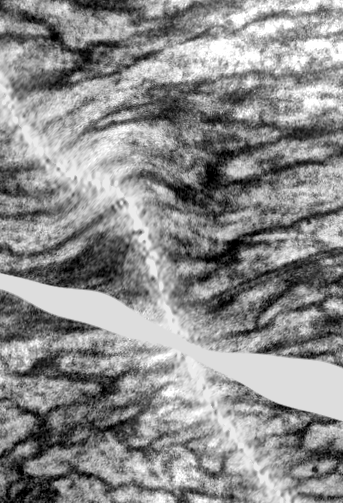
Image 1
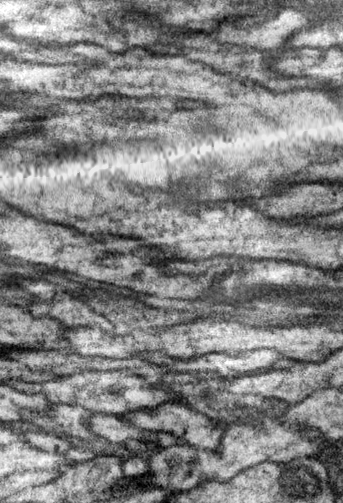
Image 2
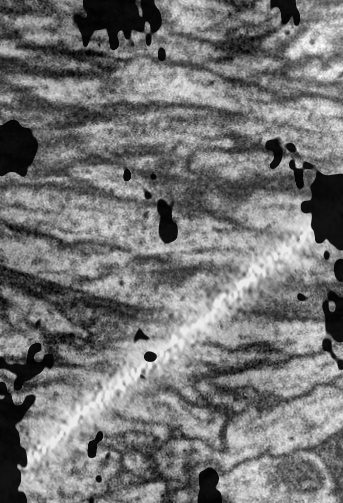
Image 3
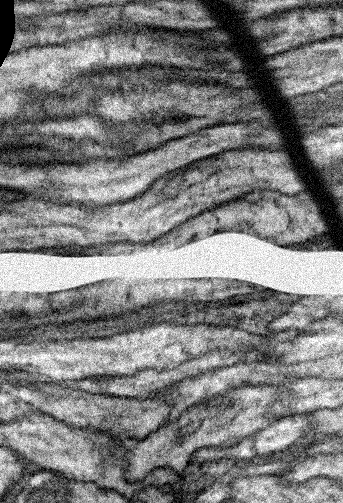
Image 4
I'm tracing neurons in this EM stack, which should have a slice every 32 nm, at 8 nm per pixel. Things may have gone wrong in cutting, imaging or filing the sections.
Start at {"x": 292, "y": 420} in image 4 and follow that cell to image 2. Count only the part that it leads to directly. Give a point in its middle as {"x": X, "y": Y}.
{"x": 115, "y": 430}

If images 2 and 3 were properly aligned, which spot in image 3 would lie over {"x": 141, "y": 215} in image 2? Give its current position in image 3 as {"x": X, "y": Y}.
{"x": 120, "y": 224}

